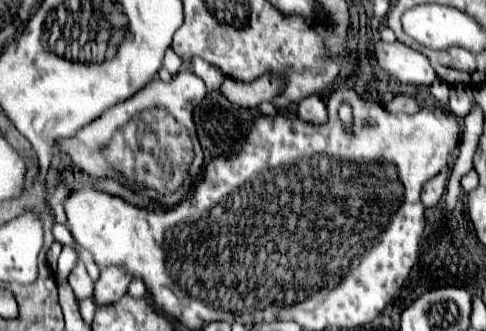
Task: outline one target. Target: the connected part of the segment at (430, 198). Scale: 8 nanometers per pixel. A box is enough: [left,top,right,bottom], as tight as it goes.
[421,171,449,207]

